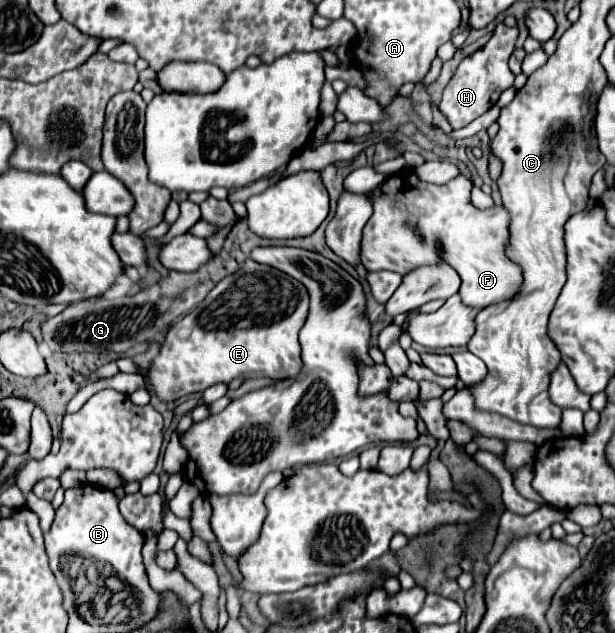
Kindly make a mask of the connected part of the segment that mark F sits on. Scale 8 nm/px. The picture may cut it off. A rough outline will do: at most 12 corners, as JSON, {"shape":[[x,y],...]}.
{"shape":[[404,169],[368,193],[362,265],[458,271],[480,309],[510,299],[508,211],[472,183]]}

